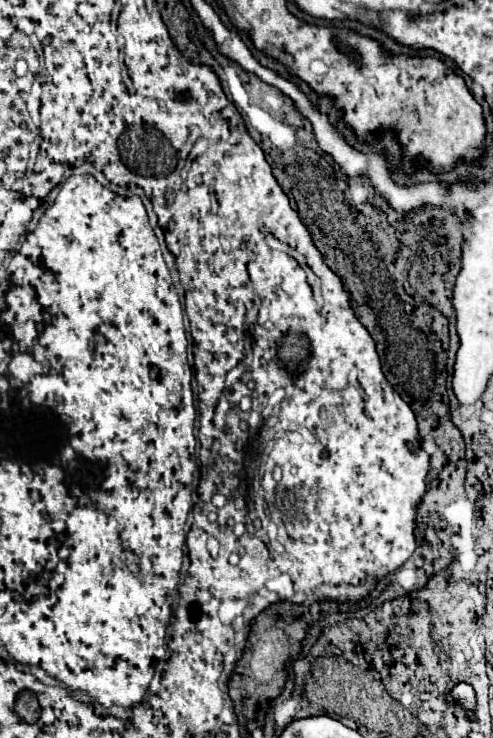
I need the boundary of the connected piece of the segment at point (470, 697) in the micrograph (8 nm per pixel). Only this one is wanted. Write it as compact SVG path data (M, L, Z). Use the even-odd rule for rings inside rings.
M458 683L458 685L452 689L452 695L454 695L454 699L456 699L462 707L466 707L466 709L470 709L470 711L476 709L476 699L474 699L474 689L472 689L472 685L468 685L468 683Z

